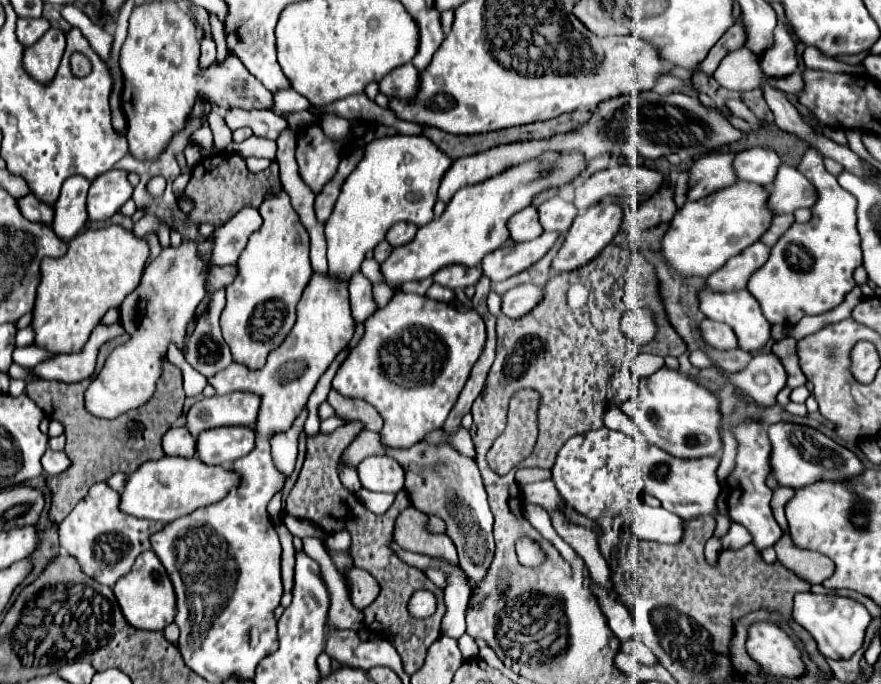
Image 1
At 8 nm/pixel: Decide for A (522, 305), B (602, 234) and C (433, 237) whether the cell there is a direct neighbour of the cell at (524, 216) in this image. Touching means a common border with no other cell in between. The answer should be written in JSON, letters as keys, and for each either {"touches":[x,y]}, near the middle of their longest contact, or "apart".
{"A":"apart","B":"apart","C":{"touches":[509,220]}}

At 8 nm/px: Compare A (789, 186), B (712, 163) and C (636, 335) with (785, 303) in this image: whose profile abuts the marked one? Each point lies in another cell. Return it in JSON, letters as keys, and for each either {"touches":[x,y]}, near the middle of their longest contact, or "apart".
{"A":{"touches":[811,183]},"B":"apart","C":"apart"}

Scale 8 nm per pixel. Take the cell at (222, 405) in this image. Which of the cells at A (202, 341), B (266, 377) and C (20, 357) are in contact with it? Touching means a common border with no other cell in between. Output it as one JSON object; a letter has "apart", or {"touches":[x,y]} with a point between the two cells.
{"A":"apart","B":{"touches":[246,391]},"C":"apart"}

